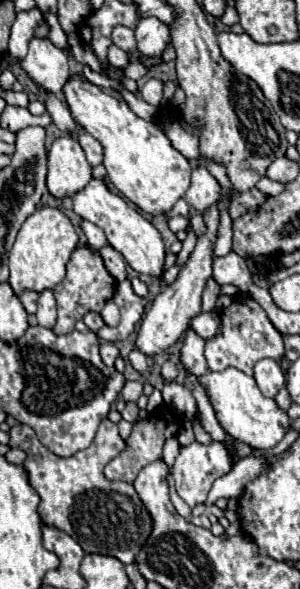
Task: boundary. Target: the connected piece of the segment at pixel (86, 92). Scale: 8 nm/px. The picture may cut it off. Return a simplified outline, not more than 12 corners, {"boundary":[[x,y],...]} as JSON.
{"boundary":[[82,78],[64,96],[110,182],[168,214],[192,166],[154,122]]}

